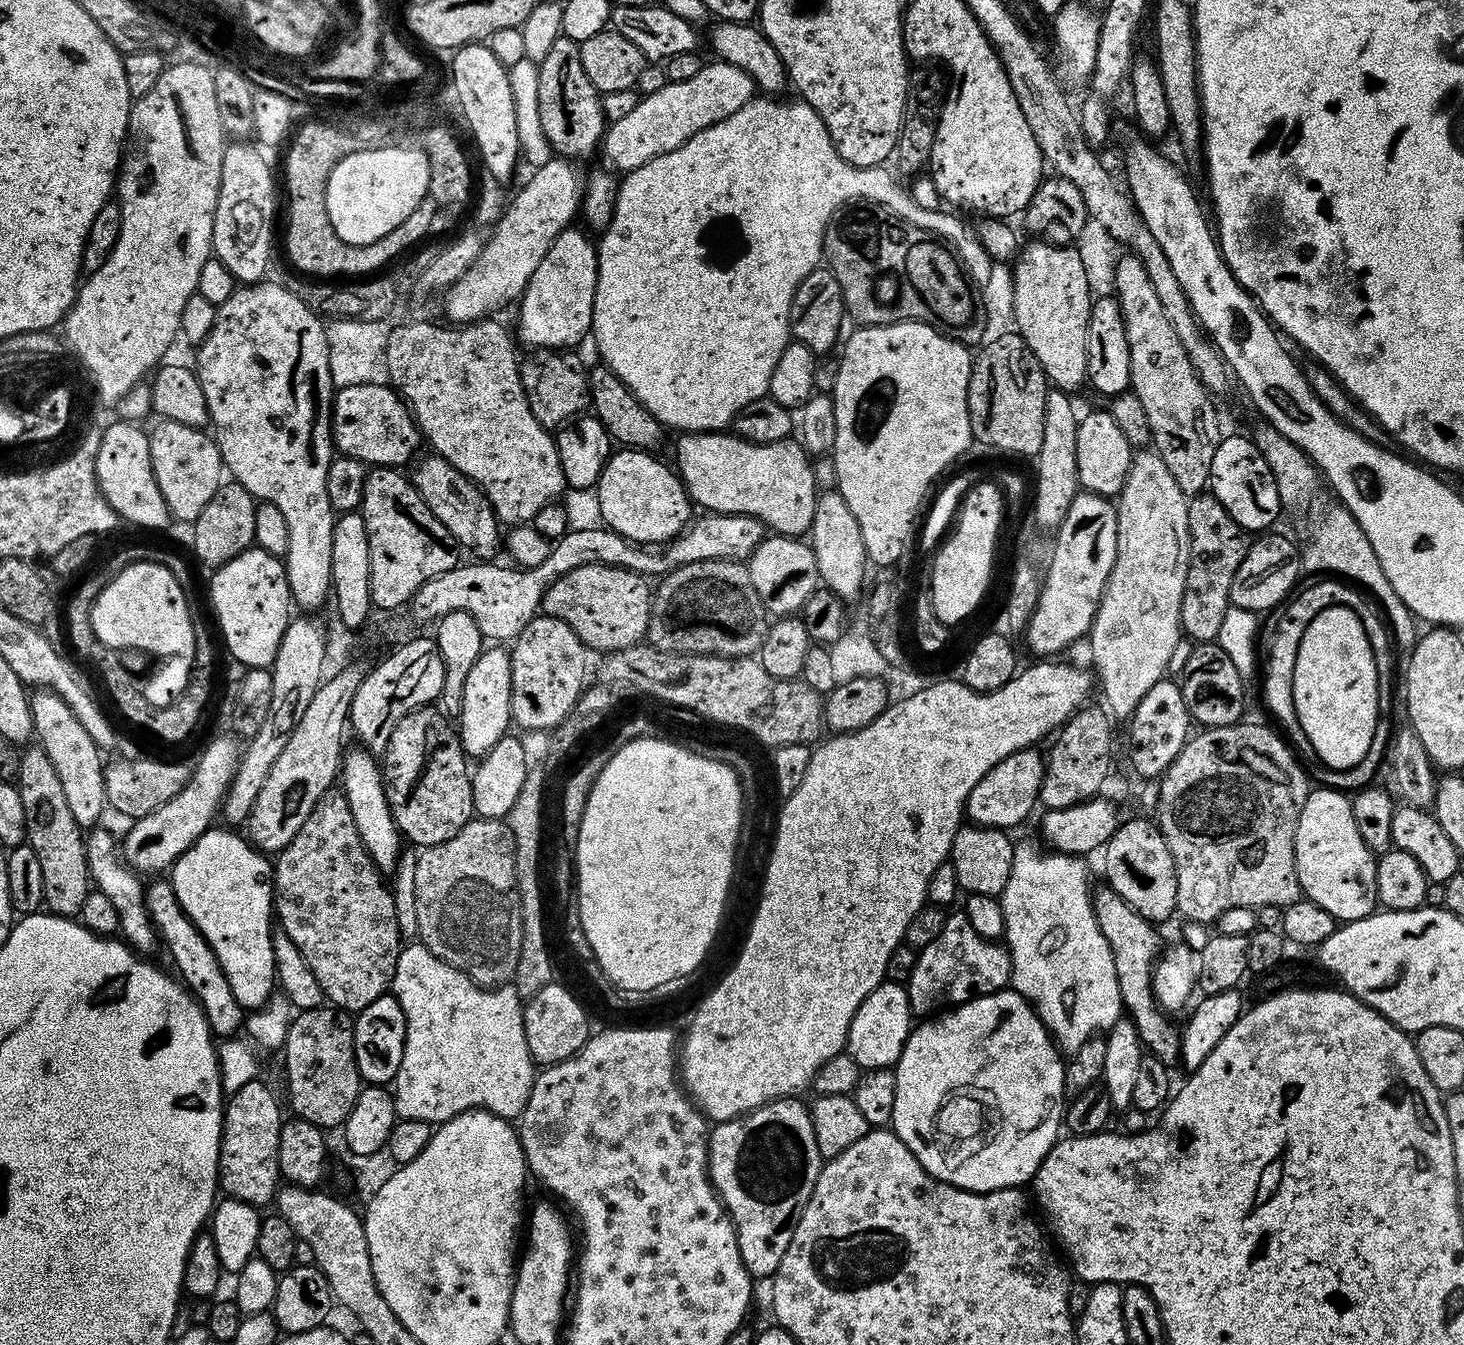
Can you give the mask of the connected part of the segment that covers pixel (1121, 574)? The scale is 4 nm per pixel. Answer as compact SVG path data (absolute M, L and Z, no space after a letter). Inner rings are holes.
M1140 450L1133 455L1128 477L1115 501L1118 546L1114 566L1104 584L1096 617L1086 637L1086 644L1092 647L1092 664L1096 667L1098 688L1104 691L1103 703L1117 721L1127 721L1135 712L1138 702L1142 702L1142 697L1150 691L1150 686L1165 679L1174 646L1182 637L1180 607L1190 554L1188 502L1189 497L1178 490L1178 482L1174 482L1159 452Z

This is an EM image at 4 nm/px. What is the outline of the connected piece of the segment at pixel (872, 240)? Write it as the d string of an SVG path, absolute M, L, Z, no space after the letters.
M856 202L833 214L824 231L823 259L838 278L844 306L860 326L897 324L899 320L917 320L950 336L946 318L924 300L918 304L916 280L906 274L906 254L912 248L912 225L889 212L879 202Z

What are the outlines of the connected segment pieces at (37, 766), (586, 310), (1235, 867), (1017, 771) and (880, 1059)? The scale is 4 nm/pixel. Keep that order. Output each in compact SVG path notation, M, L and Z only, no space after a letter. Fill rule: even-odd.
M28 746L21 751L20 769L15 783L20 789L26 812L26 843L34 850L34 854L38 854L38 866L42 869L43 905L51 915L77 917L92 888L86 836L78 822L74 822L74 813L66 803L58 770L54 770L50 758L46 758L44 748Z
M569 226L563 232L560 232L556 238L553 240L553 244L546 252L546 256L542 258L542 262L539 263L538 268L530 278L528 285L524 288L523 295L520 296L518 300L518 305L520 305L520 336L518 332L518 340L521 345L529 344L532 348L552 348L548 350L572 350L577 346L576 343L579 342L583 336L587 337L592 331L592 315L594 314L594 290L598 286L598 258L596 257L598 248L588 236L583 236L582 233L576 229L576 226Z
M1244 723L1227 724L1221 728L1204 728L1200 733L1197 731L1184 743L1178 758L1174 758L1174 762L1165 770L1158 784L1154 820L1159 824L1160 832L1166 838L1166 846L1170 846L1170 854L1174 858L1174 870L1178 878L1176 912L1196 924L1215 925L1220 916L1226 914L1226 910L1235 908L1255 910L1262 906L1278 906L1284 909L1302 896L1294 858L1294 834L1298 830L1298 818L1302 814L1302 806L1306 806L1306 798L1310 791L1308 776L1304 773L1303 766L1296 761L1295 754L1288 749L1289 741L1279 731L1271 732L1264 724Z
M1035 747L1022 748L1019 752L1010 754L1006 758L1002 758L987 772L982 778L982 782L978 782L978 786L974 786L974 790L970 790L970 798L966 805L966 816L971 823L979 824L982 828L999 828L1001 830L1013 830L1032 812L1032 807L1037 807L1040 799L1040 787L1044 781L1045 757L1036 753Z
M885 982L878 985L858 1006L850 1022L846 1052L860 1064L861 1069L892 1068L902 1054L908 1033L914 1024L914 1013L908 1005L905 985Z

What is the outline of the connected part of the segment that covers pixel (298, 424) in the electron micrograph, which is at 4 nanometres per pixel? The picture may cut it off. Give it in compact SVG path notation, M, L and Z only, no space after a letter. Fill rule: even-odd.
M257 282L247 286L237 287L236 291L226 298L216 309L216 321L210 330L210 334L195 349L196 364L194 371L202 382L202 394L206 394L206 406L211 431L214 433L216 444L220 447L220 456L224 460L225 469L232 472L231 479L235 483L246 486L250 494L257 501L278 506L286 518L286 527L290 529L290 546L288 553L282 558L284 569L288 575L288 585L292 591L292 603L300 610L312 610L308 608L320 608L324 599L329 599L332 591L332 571L330 570L330 538L334 538L334 526L336 516L330 506L330 498L326 494L326 474L330 470L330 462L334 458L334 445L332 443L332 402L334 399L334 385L331 378L330 354L327 346L327 327L325 321L312 309L306 306L283 283L268 284L269 282Z

